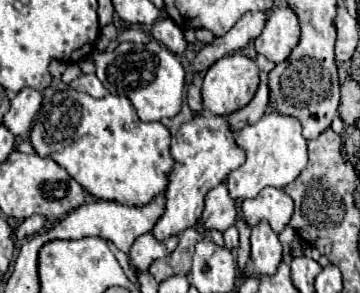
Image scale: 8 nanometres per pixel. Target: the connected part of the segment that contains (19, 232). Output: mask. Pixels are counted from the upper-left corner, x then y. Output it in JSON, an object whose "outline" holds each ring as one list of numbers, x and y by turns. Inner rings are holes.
{"outline":[[32,215,32,217,28,217,28,219,16,229,16,237,18,237,18,239,30,237,30,235,38,233,38,231,44,229,44,227,46,227,46,217,42,217,42,215]]}

